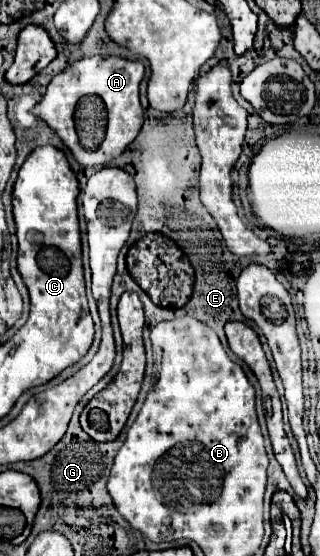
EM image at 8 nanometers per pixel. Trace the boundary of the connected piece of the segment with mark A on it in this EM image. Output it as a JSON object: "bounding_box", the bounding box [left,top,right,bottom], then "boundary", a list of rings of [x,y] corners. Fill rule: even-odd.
{"bounding_box":[34,54,144,166],"boundary":[[[102,54],[82,58],[74,64],[70,64],[66,70],[62,70],[60,74],[56,74],[50,80],[42,102],[36,104],[36,108],[34,108],[34,114],[40,116],[60,136],[60,140],[70,148],[70,152],[78,164],[102,166],[102,164],[108,164],[110,160],[114,160],[116,156],[120,156],[126,150],[126,146],[138,136],[138,132],[142,128],[144,112],[142,112],[142,106],[138,100],[138,86],[142,82],[142,78],[144,78],[144,66],[140,62],[124,60],[118,56],[102,56]],[[88,94],[100,96],[108,110],[106,138],[96,150],[84,150],[80,146],[76,130],[74,130],[76,102]]]}

